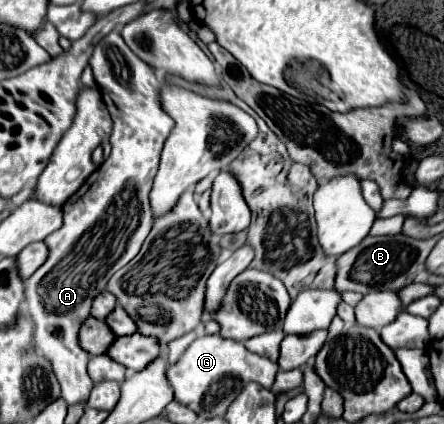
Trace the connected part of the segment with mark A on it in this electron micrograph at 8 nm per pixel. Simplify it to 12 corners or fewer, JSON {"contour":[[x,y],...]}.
{"contour":[[111,32],[91,58],[111,154],[63,204],[25,282],[35,346],[87,400],[77,332],[139,254],[175,126]]}

